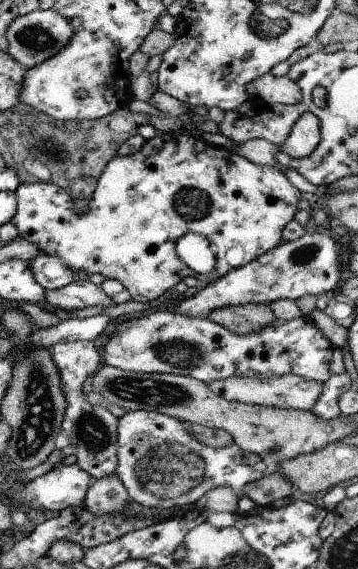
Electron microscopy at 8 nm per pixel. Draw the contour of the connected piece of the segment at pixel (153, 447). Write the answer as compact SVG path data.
M145 410L126 411L126 414L118 418L115 474L126 488L126 494L130 501L136 502L140 506L146 506L150 510L158 510L158 512L174 507L184 509L189 504L196 502L198 498L202 498L202 494L213 488L218 488L218 486L228 486L240 497L242 488L246 484L252 483L264 475L264 473L254 470L250 466L244 466L240 462L241 455L244 453L234 442L224 447L208 447L190 436L182 428L182 423L165 414Z

